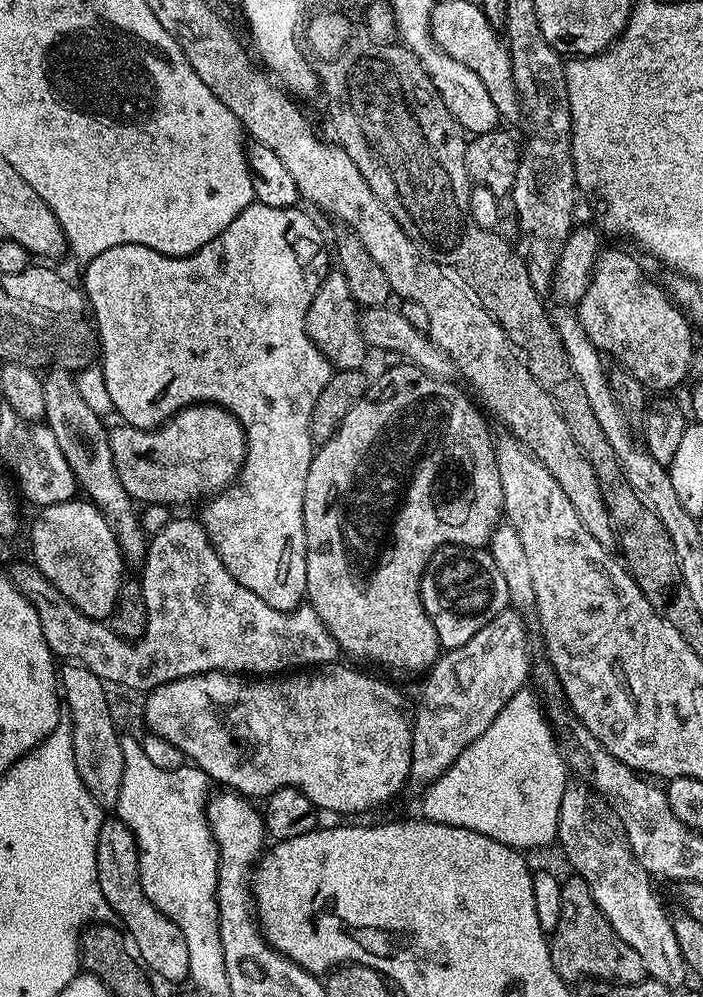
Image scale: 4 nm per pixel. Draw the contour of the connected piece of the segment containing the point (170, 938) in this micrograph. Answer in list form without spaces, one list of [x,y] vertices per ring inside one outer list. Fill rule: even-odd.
[[[105,819],[101,823],[98,842],[96,843],[96,869],[98,870],[98,882],[102,894],[113,913],[120,916],[120,912],[124,912],[120,916],[121,921],[119,920],[119,923],[130,933],[131,939],[134,941],[135,951],[145,969],[152,974],[157,972],[164,980],[187,981],[190,970],[190,950],[186,950],[182,946],[178,926],[174,926],[174,922],[170,922],[170,918],[162,915],[149,902],[147,895],[141,891],[142,884],[139,879],[116,880],[116,872],[128,872],[131,868],[133,871],[137,867],[138,849],[136,838],[129,828],[120,819],[111,819]]]

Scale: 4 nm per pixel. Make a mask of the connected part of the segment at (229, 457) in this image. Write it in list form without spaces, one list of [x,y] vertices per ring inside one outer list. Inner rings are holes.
[[[193,404],[159,428],[136,428],[128,424],[124,444],[112,451],[111,471],[133,501],[141,500],[144,506],[175,506],[199,496],[206,498],[216,489],[216,483],[222,489],[229,487],[239,477],[245,455],[244,427],[225,408]],[[189,456],[214,456],[214,465],[204,460],[192,462]]]

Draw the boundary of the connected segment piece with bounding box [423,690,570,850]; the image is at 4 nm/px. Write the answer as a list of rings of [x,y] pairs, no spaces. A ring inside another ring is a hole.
[[[521,690],[506,702],[506,706],[490,722],[490,726],[474,742],[462,750],[461,759],[468,760],[468,772],[462,772],[461,761],[451,764],[438,779],[427,785],[424,796],[423,815],[435,824],[449,824],[466,830],[474,830],[483,836],[494,838],[506,846],[517,850],[524,848],[544,848],[557,839],[556,827],[558,814],[562,806],[564,792],[570,786],[568,768],[556,749],[556,740],[544,721],[544,712],[540,709],[540,700],[529,690]],[[480,792],[493,792],[484,805],[484,796]]]

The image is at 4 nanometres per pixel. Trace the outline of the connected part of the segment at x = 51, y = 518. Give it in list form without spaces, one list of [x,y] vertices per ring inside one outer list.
[[[77,498],[61,504],[51,504],[49,508],[40,508],[40,517],[32,524],[32,556],[37,568],[62,594],[66,594],[69,603],[82,614],[101,622],[112,615],[124,572],[124,560],[120,557],[120,544],[117,533],[108,525],[108,519],[100,509],[87,499]]]

